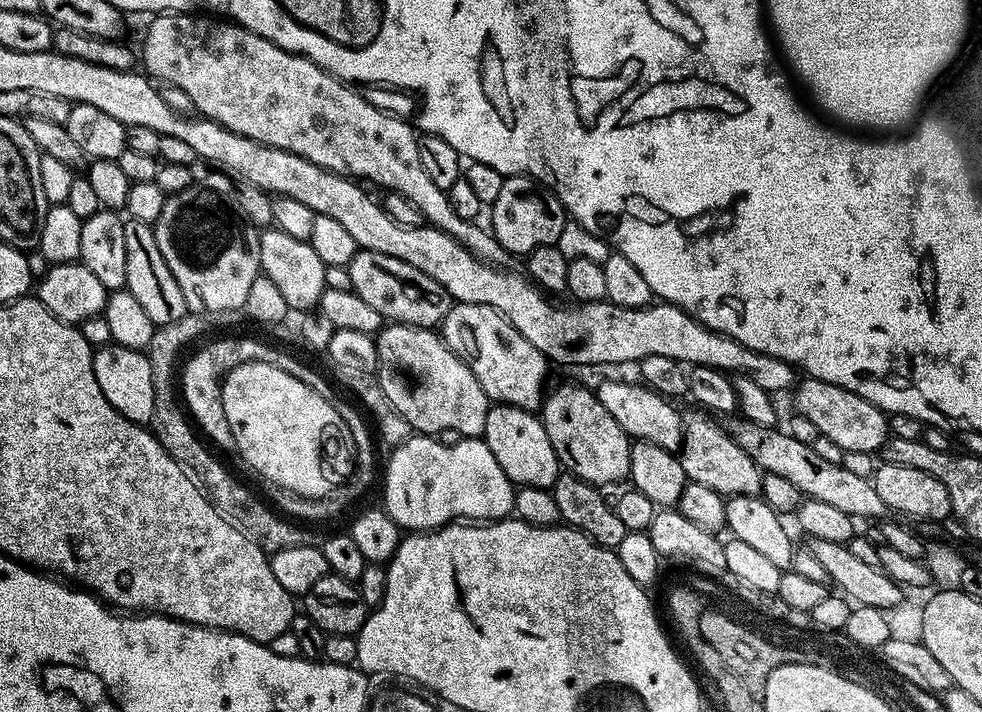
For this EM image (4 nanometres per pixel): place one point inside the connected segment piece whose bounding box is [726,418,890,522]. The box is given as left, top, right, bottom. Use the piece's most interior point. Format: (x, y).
(775, 453)

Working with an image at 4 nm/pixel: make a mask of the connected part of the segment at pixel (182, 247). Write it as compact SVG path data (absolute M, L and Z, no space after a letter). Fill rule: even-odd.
M193 186L164 197L154 231L158 250L182 289L190 312L217 312L243 309L246 294L260 270L260 232L242 222L216 192Z

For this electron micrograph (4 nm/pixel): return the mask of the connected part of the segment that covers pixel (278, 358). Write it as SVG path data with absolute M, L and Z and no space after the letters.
M216 340L213 344L207 344L200 346L205 346L205 348L197 347L195 349L197 352L189 360L187 357L183 361L182 371L178 376L178 388L182 393L182 403L189 417L194 421L195 427L209 441L212 439L213 445L217 449L228 444L228 436L224 436L224 419L226 416L220 416L220 405L222 404L220 386L224 382L224 377L235 364L266 362L270 366L278 366L282 370L294 374L302 382L309 384L315 392L322 394L327 400L335 401L337 399L335 390L310 365L303 364L298 357L291 356L290 353L283 352L280 348L271 348L270 345L263 344L260 340Z

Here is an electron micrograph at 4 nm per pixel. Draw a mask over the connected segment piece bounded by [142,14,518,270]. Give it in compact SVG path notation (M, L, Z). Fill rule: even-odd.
M160 14L149 20L152 21L144 36L144 56L142 52L143 71L157 81L186 90L190 102L194 102L201 117L218 122L223 128L257 140L260 144L267 144L270 148L298 154L327 172L336 172L339 176L355 178L360 182L369 180L383 190L402 194L402 198L418 206L425 221L450 234L482 262L505 270L517 267L517 257L506 251L491 230L484 230L475 220L458 218L447 195L442 194L438 186L434 186L418 154L417 129L407 119L393 116L374 106L355 87L331 76L313 60L299 56L296 52L281 54L282 49L277 44L235 22L213 18L208 14Z

